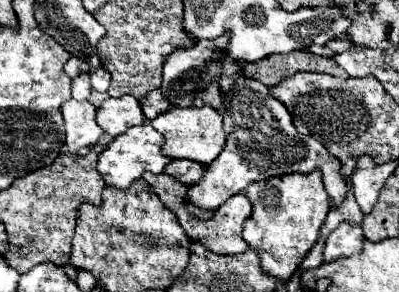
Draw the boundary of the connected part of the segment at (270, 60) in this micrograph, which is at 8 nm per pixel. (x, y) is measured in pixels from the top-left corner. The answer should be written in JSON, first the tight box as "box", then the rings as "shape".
{"box":[242,50,348,86],"shape":[[[294,50],[286,54],[272,54],[258,62],[242,64],[242,74],[246,78],[260,80],[268,86],[276,86],[278,82],[298,72],[326,72],[326,74],[342,76],[342,78],[348,76],[340,66],[330,62],[330,58],[316,56],[316,54],[302,52],[302,50]]]}

